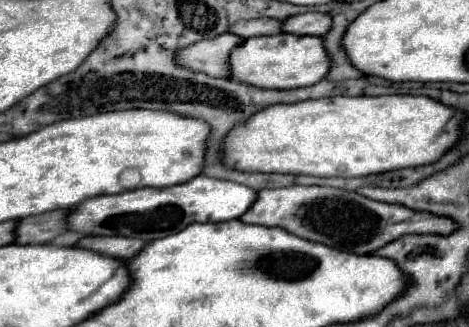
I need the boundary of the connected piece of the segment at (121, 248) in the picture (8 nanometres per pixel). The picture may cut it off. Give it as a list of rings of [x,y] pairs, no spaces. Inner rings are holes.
[[[113,235],[113,237],[83,237],[83,239],[77,243],[77,247],[91,249],[91,251],[99,251],[99,253],[105,253],[105,255],[109,255],[109,257],[129,261],[129,259],[135,257],[147,243],[149,243],[149,241],[143,241],[143,239],[127,239],[127,237]]]

